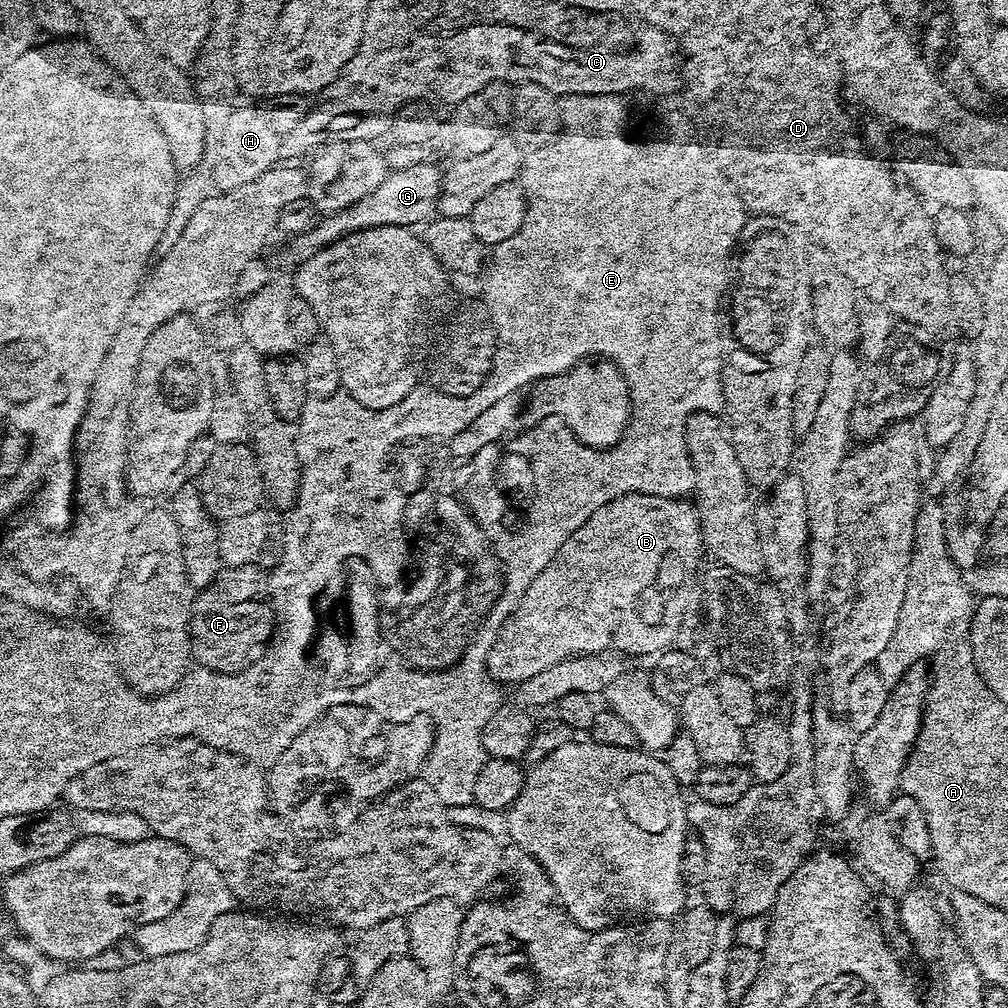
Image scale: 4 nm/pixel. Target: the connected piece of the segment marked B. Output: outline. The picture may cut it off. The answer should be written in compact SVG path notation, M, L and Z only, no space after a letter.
M633 490L625 496L614 496L610 502L598 506L598 510L588 513L586 522L558 546L558 554L550 558L546 570L530 582L524 597L518 602L518 606L508 616L508 621L495 633L492 648L486 654L488 657L488 674L493 680L501 685L518 686L534 674L542 674L542 670L550 670L552 666L558 666L563 660L572 660L575 656L595 656L597 654L623 654L628 656L651 656L671 649L677 642L676 635L680 632L680 627L684 624L684 615L688 612L688 599L692 596L692 579L696 576L696 567L700 564L700 552L705 551L704 538L700 535L700 519L696 513L696 505L688 498L662 498L661 496L651 496Z

